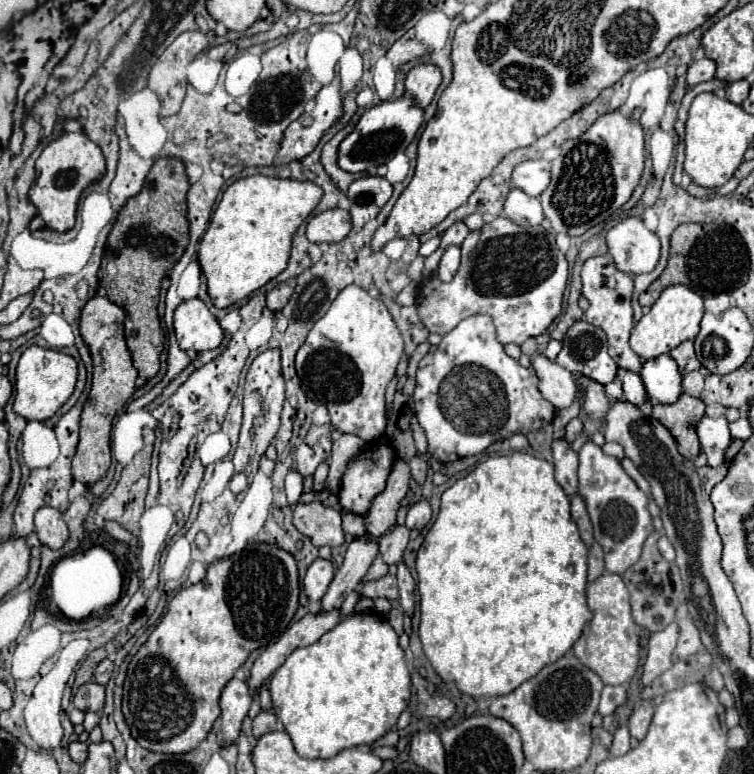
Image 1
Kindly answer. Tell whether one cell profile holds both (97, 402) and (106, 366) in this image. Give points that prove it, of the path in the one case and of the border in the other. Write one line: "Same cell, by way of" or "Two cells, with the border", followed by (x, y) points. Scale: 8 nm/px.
Same cell, by way of (101, 395), (108, 373)

